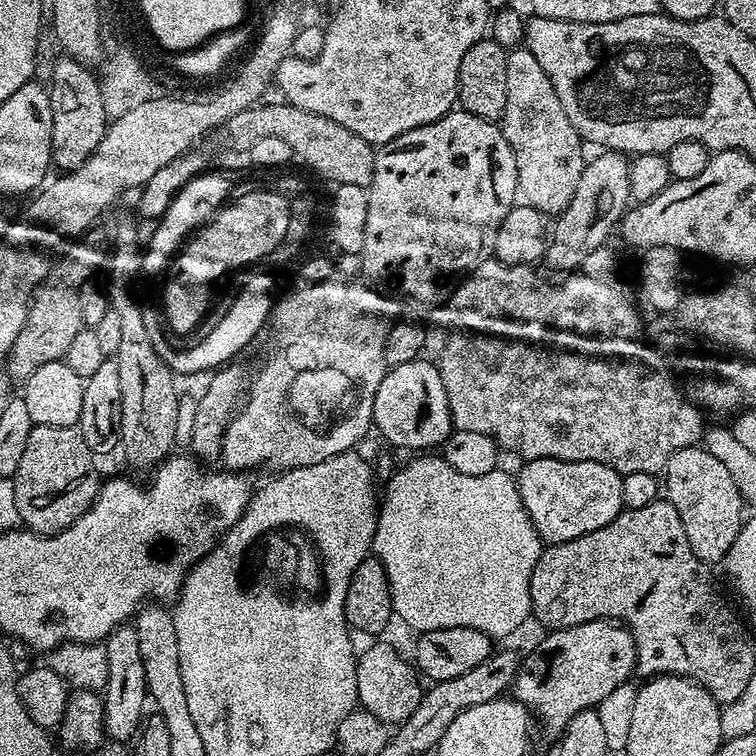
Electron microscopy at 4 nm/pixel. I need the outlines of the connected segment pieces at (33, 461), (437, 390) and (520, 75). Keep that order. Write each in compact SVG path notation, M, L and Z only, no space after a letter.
M33 424L22 462L18 462L16 475L11 477L19 523L27 531L39 532L42 536L69 528L96 500L102 483L96 464L97 457L86 446L79 427Z
M427 358L388 368L382 386L378 386L378 394L374 394L372 422L375 431L380 431L396 448L439 449L454 431L442 374L438 374Z
M523 46L513 47L506 58L506 110L502 131L516 159L519 195L539 212L563 212L570 198L574 198L578 178L582 178L585 145L570 118L566 118L566 110L558 102L546 70L542 70L538 58Z

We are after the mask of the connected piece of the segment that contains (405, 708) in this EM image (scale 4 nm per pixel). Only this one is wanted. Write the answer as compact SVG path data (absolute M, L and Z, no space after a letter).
M380 642L369 643L372 645L365 652L361 651L356 661L356 698L359 707L376 716L383 725L399 726L406 718L410 718L410 714L414 714L414 710L418 710L418 702L422 695L421 677L413 661L409 657L407 660L394 645L376 643Z

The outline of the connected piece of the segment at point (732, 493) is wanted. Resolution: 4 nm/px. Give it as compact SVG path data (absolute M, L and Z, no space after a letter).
M707 447L683 448L668 459L662 473L662 488L666 499L672 503L674 510L678 510L678 518L682 518L682 530L686 530L686 538L694 554L705 565L719 565L746 519L746 501L740 495L738 482L734 482L730 470L726 470L726 466L722 466L722 462L718 462L716 455Z

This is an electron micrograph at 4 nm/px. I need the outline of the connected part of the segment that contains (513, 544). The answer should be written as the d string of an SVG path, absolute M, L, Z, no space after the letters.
M426 454L424 458L412 461L406 465L401 472L396 472L388 480L388 489L383 489L382 499L378 504L378 511L376 513L376 529L374 530L374 538L372 539L372 552L382 562L382 566L386 570L386 578L390 582L390 594L392 595L392 611L404 624L409 624L413 628L413 633L419 634L422 632L429 632L430 630L438 630L439 628L473 628L474 630L482 630L486 635L493 638L499 638L499 636L508 636L511 632L516 632L524 624L524 619L529 619L532 603L530 602L530 574L534 574L534 566L538 562L540 553L542 551L542 541L538 530L532 526L532 519L530 514L526 514L526 506L522 506L522 498L520 497L520 491L516 485L515 479L506 473L500 472L501 470L494 470L490 474L462 474L462 470L454 470L454 466L450 466L450 462L444 459L440 454Z

